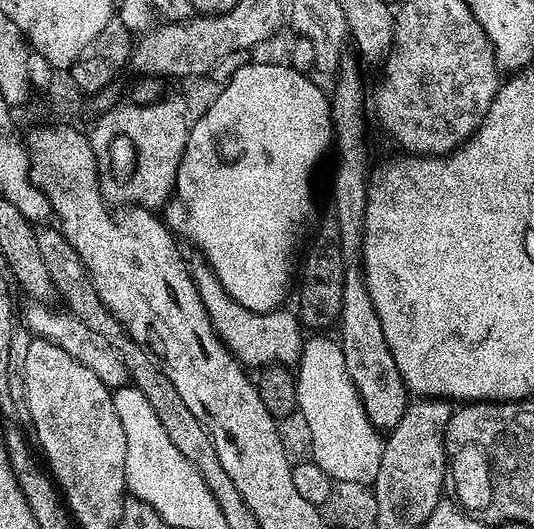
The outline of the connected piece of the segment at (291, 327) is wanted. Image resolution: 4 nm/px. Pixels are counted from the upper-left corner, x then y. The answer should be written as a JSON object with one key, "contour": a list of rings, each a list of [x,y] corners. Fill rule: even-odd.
{"contour":[[[204,258],[196,259],[188,261],[189,275],[193,277],[195,286],[199,290],[199,298],[207,310],[214,330],[217,331],[217,337],[224,341],[226,348],[237,357],[238,361],[250,369],[254,368],[253,370],[260,370],[271,364],[296,365],[301,359],[303,343],[302,325],[298,317],[296,315],[293,317],[291,313],[285,312],[286,310],[271,312],[247,310],[247,306],[235,302],[235,298],[231,298],[231,294],[223,290],[219,278],[209,269],[209,263]]]}

